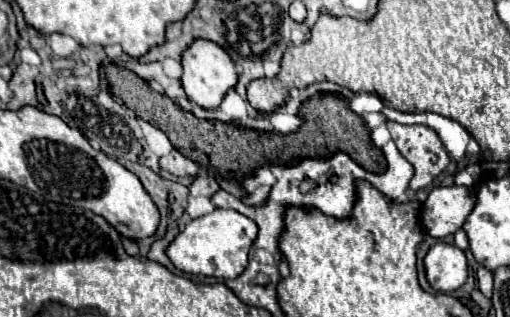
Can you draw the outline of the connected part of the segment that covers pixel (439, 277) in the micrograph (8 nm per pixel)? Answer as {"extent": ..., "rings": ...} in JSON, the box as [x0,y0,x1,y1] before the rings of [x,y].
{"extent":[424,242,468,292],"rings":[[[438,242],[424,258],[426,278],[436,292],[458,290],[468,280],[466,254],[454,246]]]}

